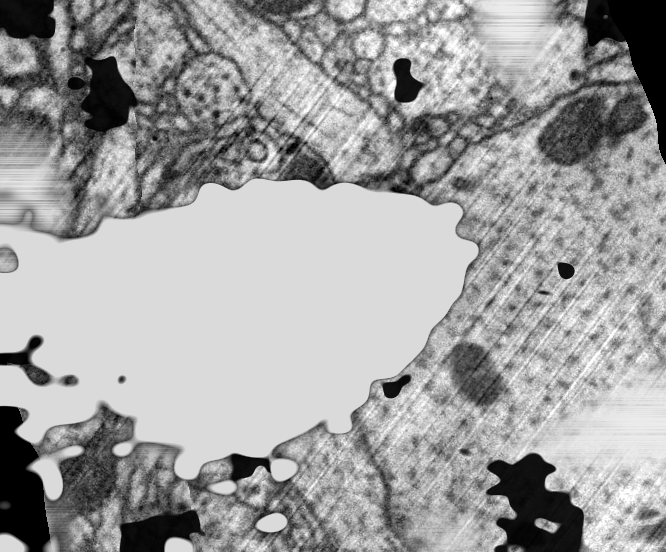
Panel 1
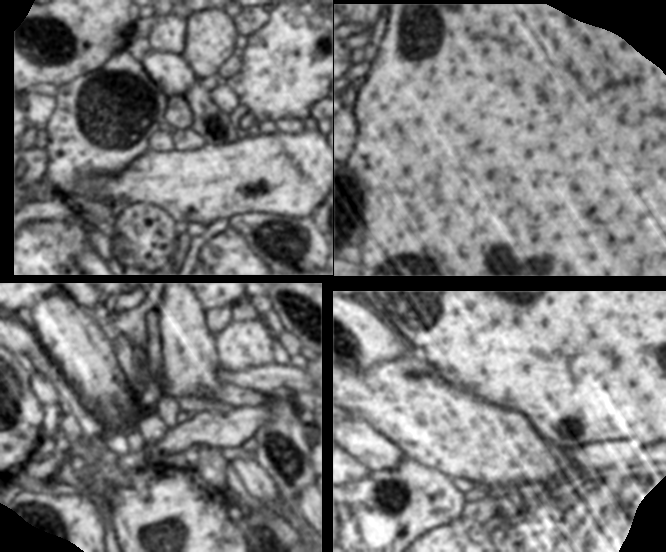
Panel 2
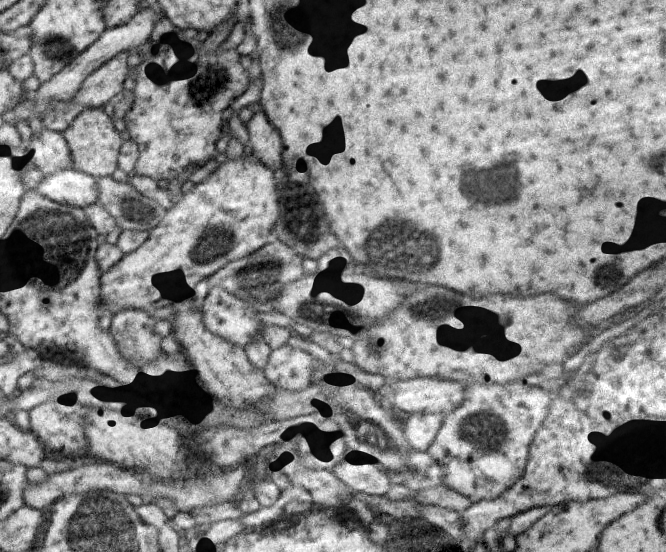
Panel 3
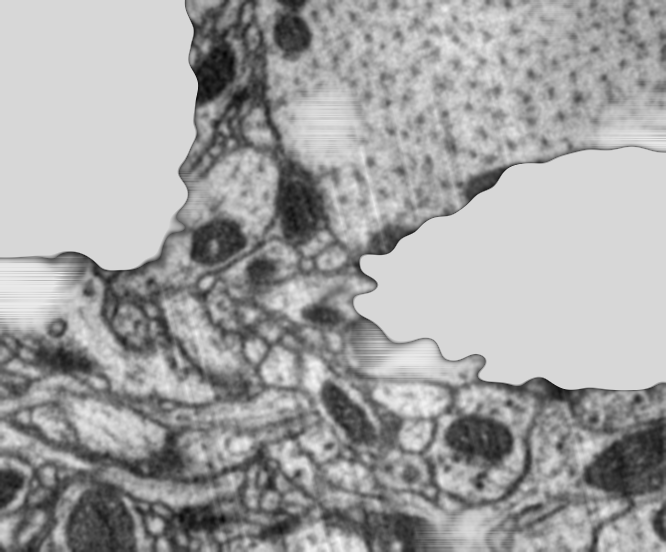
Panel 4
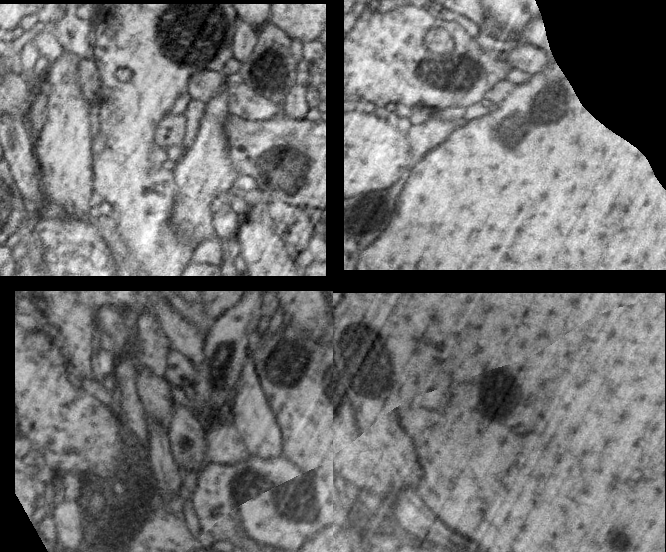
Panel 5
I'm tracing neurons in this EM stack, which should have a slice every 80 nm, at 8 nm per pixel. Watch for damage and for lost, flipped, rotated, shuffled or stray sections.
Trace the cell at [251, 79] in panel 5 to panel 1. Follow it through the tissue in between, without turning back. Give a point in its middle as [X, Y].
[337, 64]

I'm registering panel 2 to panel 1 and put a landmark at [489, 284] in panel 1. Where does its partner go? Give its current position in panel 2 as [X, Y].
[465, 187]

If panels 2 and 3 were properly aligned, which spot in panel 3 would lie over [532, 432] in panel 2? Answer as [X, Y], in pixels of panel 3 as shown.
[576, 298]

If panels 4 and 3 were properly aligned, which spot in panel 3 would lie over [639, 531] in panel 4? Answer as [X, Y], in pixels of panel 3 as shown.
[639, 531]

